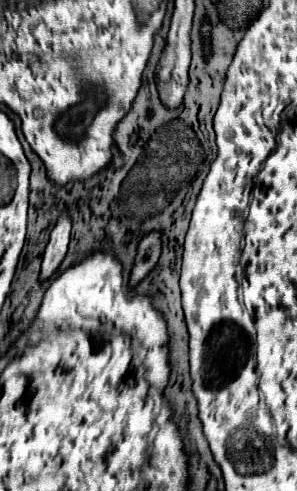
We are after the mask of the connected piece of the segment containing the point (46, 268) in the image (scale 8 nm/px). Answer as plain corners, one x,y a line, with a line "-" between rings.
62,212
56,226
54,226
54,230
52,230
52,234
50,234
50,242
48,242
46,252
44,252
40,280
50,278
56,272
56,268
60,266
60,262
64,260
66,250
68,250
68,242
70,242
70,230
72,230
70,214

